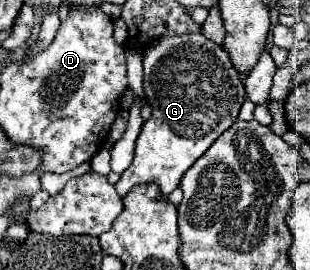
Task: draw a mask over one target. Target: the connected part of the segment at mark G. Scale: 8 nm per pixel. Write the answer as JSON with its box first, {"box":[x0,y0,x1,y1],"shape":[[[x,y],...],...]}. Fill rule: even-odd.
{"box":[115,33,245,195],"shape":[[[201,33],[153,39],[153,43],[147,45],[143,69],[143,91],[153,113],[143,123],[135,141],[133,163],[121,173],[115,189],[119,195],[127,195],[133,185],[153,181],[163,195],[169,195],[179,187],[183,173],[237,121],[245,101],[245,87],[229,53]]]}

